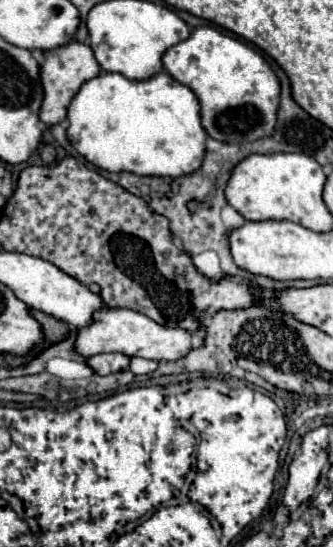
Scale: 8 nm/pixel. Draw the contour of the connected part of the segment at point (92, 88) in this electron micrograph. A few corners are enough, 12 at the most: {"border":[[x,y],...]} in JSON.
{"border":[[102,71],[68,107],[92,165],[182,177],[208,133],[166,71]]}

